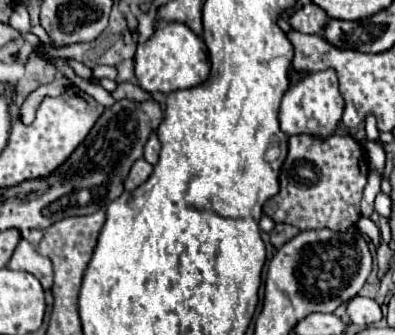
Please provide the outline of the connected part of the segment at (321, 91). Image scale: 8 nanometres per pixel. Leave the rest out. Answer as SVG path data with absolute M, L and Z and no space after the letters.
M327 68L321 72L311 72L309 76L305 76L301 82L293 84L287 90L287 94L281 100L279 122L281 122L281 130L287 136L309 134L317 138L329 138L333 136L335 128L339 126L341 114L343 114L343 98L339 92L337 74L333 68Z

